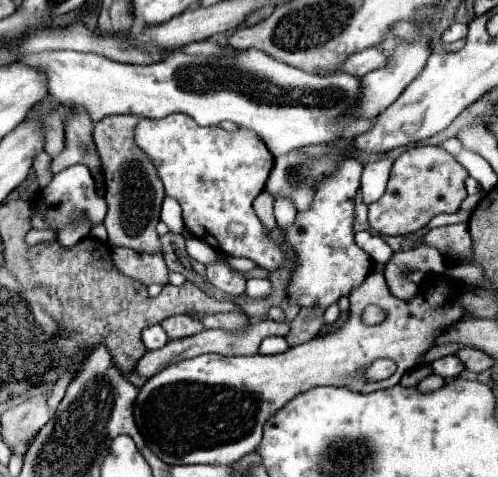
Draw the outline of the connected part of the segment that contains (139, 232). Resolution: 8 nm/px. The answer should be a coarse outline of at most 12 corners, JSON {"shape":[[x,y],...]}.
{"shape":[[107,116],[107,242],[151,254],[165,192],[135,146],[139,118]]}

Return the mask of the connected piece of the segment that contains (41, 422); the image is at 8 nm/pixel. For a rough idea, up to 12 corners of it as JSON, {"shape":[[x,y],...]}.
{"shape":[[49,392],[27,398],[1,415],[2,437],[23,454],[49,422]]}

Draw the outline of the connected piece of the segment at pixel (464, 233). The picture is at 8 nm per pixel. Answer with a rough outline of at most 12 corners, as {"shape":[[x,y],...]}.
{"shape":[[463,222],[429,230],[423,244],[449,266],[473,262]]}

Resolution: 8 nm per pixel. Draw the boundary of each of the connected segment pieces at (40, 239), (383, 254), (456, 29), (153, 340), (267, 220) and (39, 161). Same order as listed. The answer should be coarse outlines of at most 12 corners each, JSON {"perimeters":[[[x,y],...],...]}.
{"perimeters":[[[31,229],[25,241],[33,246],[56,238],[53,230]],[[357,232],[355,242],[377,264],[391,258],[391,248],[371,232]],[[453,24],[443,32],[443,42],[467,36],[465,24]],[[159,324],[143,330],[147,350],[157,350],[169,342]],[[261,192],[253,202],[255,212],[267,230],[275,230],[273,196]],[[39,152],[33,168],[37,172],[39,190],[43,190],[53,178],[49,174],[51,156]]]}

